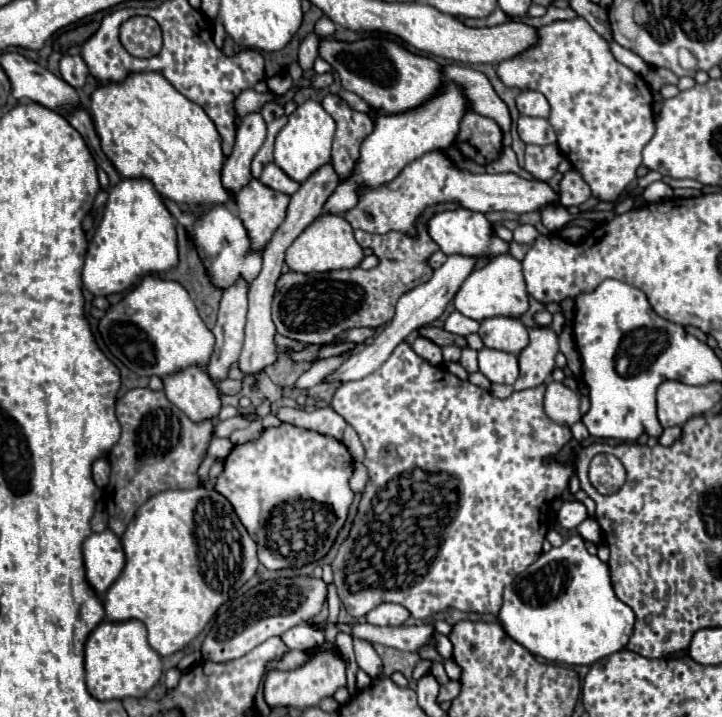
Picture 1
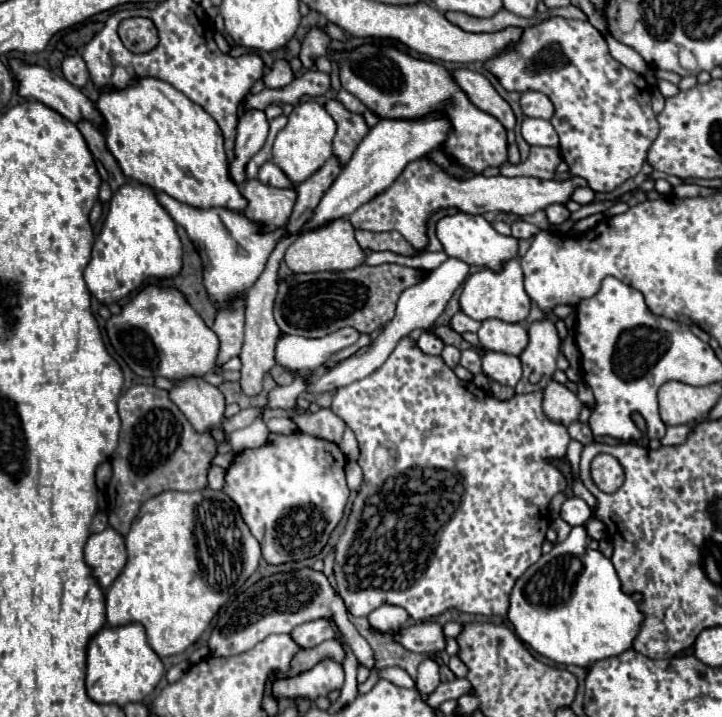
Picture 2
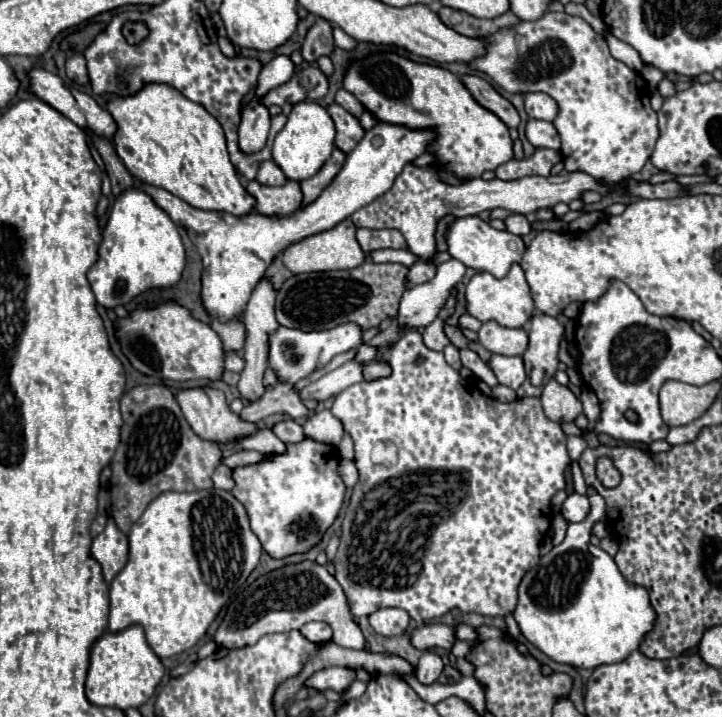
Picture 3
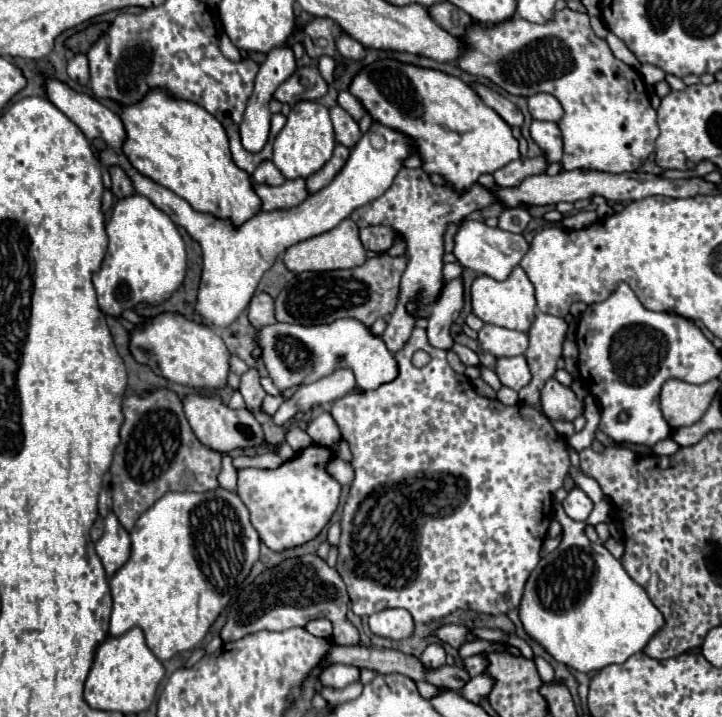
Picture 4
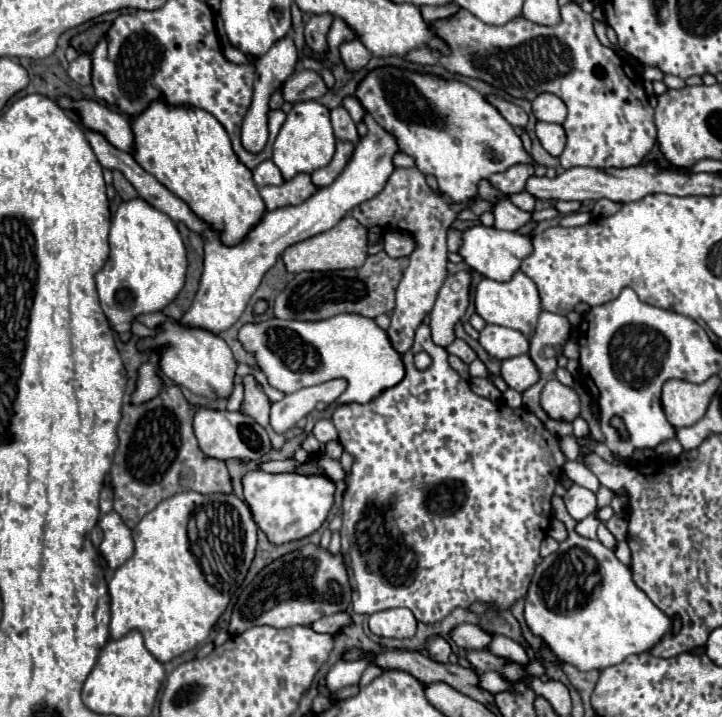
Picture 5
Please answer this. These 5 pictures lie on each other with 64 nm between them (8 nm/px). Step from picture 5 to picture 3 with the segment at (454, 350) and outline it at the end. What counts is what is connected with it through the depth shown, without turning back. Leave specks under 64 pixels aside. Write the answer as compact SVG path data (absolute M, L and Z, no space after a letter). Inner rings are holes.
M468 348L460 350L460 360L462 360L462 366L464 366L464 368L470 368L470 370L472 370L480 380L484 380L488 386L494 388L494 386L498 384L494 372L480 360L480 356L478 356L474 350L468 350Z

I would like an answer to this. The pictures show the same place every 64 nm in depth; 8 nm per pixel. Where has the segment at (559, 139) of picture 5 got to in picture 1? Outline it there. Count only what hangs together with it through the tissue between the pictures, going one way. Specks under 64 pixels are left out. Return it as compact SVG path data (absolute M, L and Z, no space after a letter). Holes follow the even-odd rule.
M520 116L518 134L526 144L538 144L538 146L556 144L556 132L552 130L552 126L546 118Z

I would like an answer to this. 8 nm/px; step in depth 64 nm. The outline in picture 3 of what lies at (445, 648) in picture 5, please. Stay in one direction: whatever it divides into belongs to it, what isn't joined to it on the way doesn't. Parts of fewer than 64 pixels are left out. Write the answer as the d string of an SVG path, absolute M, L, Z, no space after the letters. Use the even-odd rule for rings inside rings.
M426 650L416 666L416 678L422 682L422 684L434 684L436 682L436 676L440 676L444 668L444 662L442 658L434 652L434 650Z

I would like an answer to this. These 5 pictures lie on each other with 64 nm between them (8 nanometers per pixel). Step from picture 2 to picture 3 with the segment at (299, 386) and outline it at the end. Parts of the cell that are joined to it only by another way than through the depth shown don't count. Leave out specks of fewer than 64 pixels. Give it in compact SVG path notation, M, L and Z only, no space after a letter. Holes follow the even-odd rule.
M276 384L274 390L268 390L258 402L248 404L240 416L248 422L260 422L270 414L278 414L284 412L294 420L304 420L308 414L306 406L300 402L298 392L294 390L292 384Z

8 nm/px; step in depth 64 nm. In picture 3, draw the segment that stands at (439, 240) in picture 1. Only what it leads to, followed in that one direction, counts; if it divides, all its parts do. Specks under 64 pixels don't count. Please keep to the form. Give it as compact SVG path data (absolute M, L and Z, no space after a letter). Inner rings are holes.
M466 216L466 218L454 220L454 224L446 234L446 240L448 240L448 252L452 254L452 258L460 260L464 266L474 268L478 272L490 272L494 278L504 278L510 266L522 260L522 254L526 250L524 240L520 236L510 234L506 230L496 230L488 222L480 220L478 216Z

